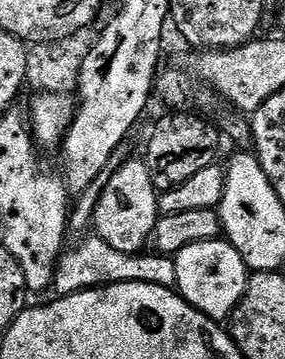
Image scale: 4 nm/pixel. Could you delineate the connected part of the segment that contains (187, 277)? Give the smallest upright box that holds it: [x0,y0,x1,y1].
[175,240,251,320]

